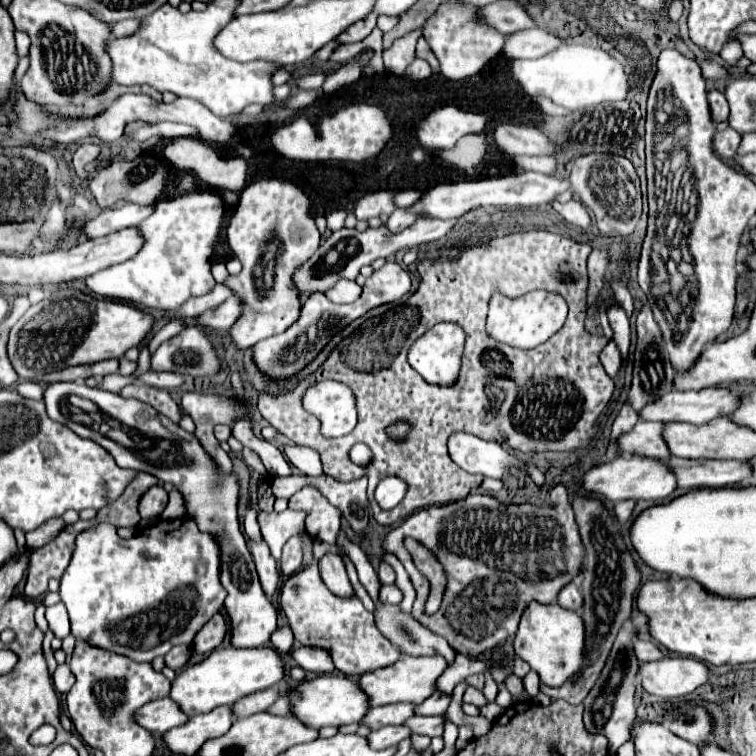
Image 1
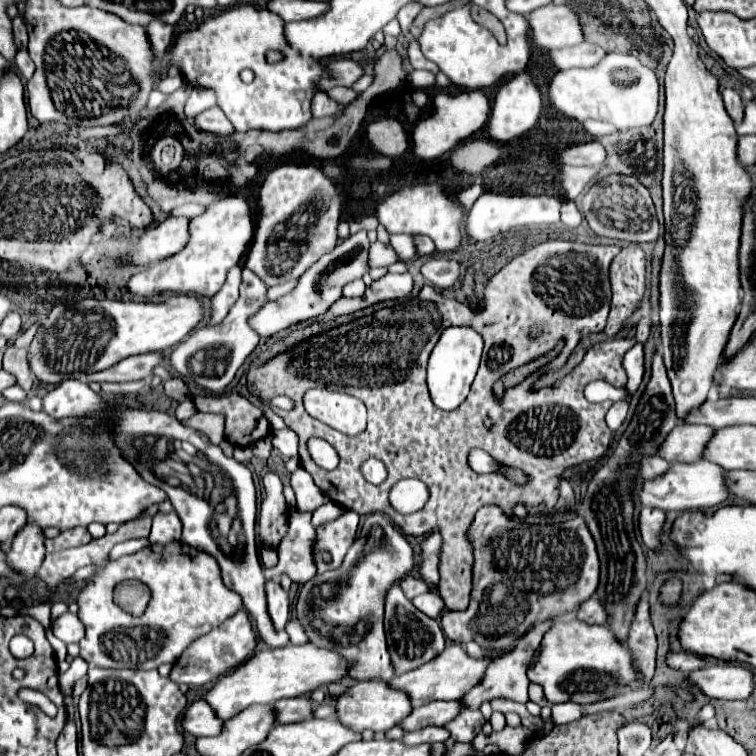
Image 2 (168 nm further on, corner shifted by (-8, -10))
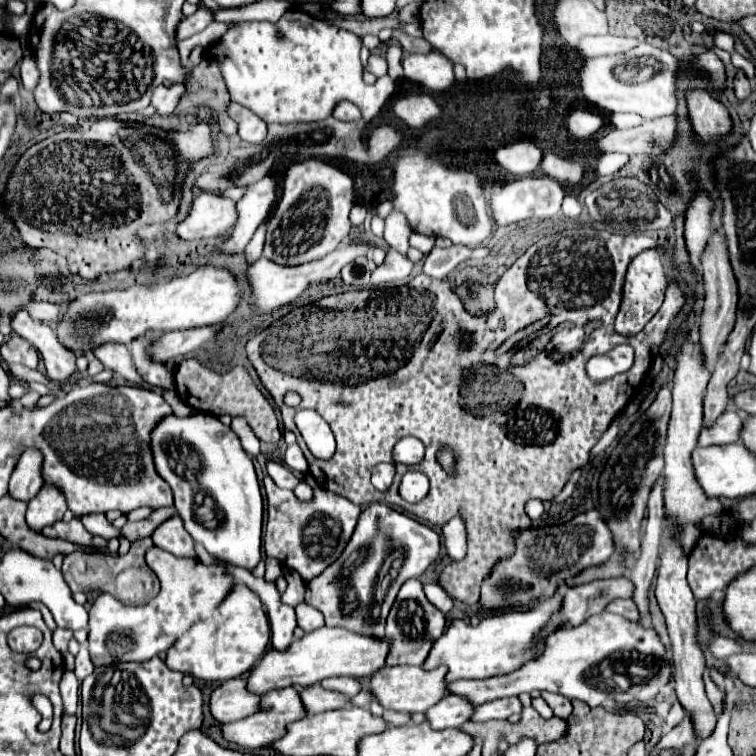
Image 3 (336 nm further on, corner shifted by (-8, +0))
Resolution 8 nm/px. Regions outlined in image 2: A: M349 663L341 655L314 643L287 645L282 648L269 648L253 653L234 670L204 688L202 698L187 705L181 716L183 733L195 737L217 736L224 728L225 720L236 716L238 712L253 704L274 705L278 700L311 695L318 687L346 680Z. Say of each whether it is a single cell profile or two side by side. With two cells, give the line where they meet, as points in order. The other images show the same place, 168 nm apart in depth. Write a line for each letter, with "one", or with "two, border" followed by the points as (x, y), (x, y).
A: two, border (200, 699), (203, 699), (212, 708), (212, 711), (224, 721)

